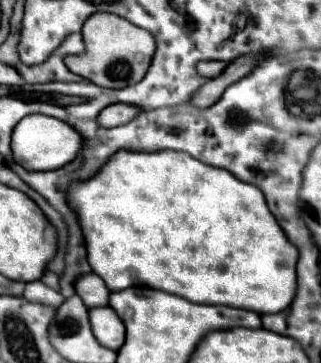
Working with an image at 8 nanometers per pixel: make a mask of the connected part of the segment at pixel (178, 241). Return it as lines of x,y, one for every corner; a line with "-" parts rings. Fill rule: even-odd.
120,151
114,157
110,157
96,177
88,179
88,183
74,185
68,193
70,205
76,207
80,213
80,223
84,227
84,239
88,245
88,261
92,265
92,271
104,279
110,291
120,291
135,285
148,285
153,289
164,289
172,295
180,295
192,303
208,303
208,305
232,305
238,309
248,309
254,313
280,313
290,305
290,301
296,295
296,263
298,263
298,249
286,239
286,233
280,229
276,217
270,213
266,199
258,187
252,187
250,183
244,183
236,179
230,171
210,167
202,161
196,161
188,153
180,151
156,151
156,153
134,153
134,151

